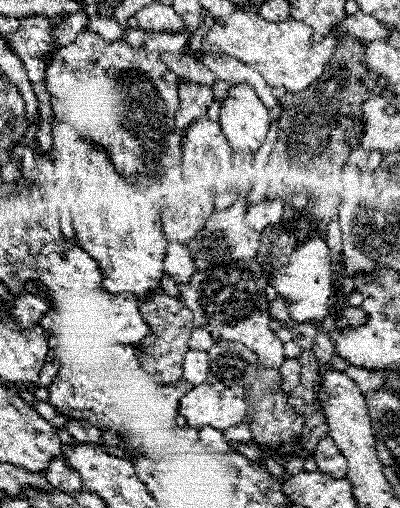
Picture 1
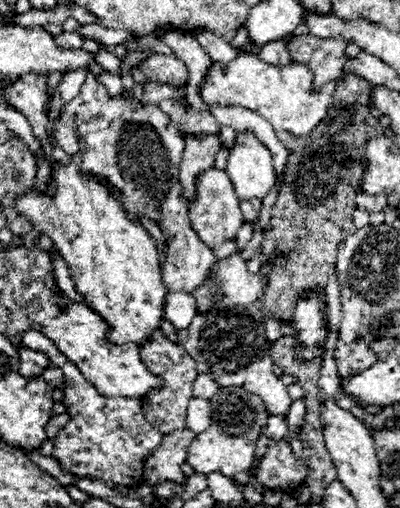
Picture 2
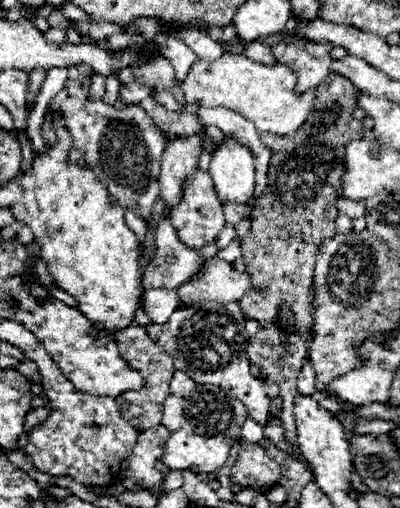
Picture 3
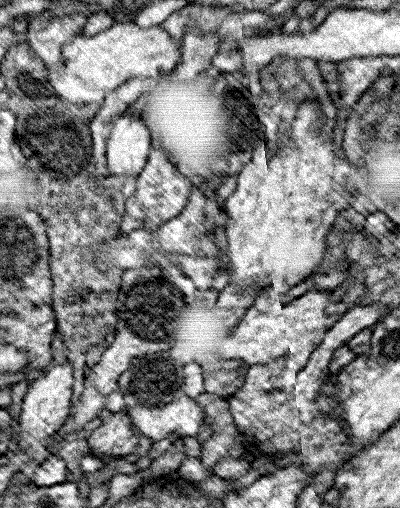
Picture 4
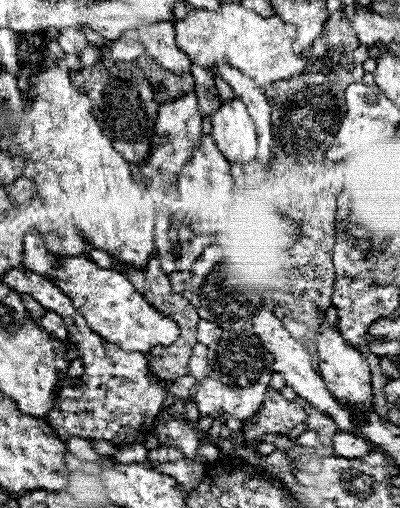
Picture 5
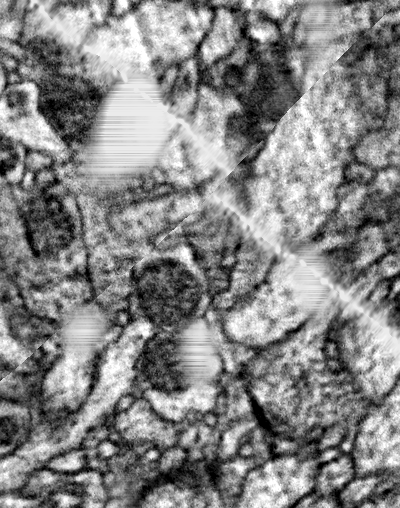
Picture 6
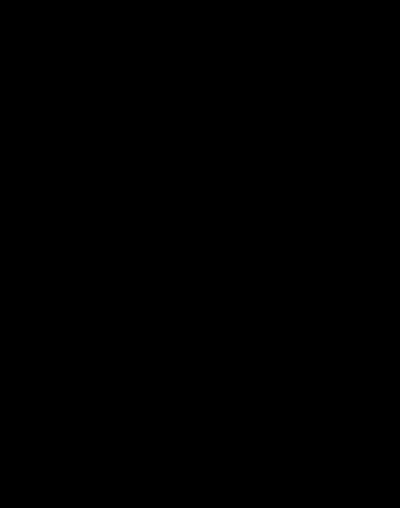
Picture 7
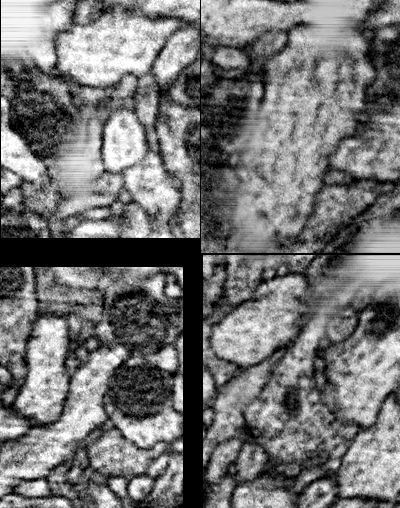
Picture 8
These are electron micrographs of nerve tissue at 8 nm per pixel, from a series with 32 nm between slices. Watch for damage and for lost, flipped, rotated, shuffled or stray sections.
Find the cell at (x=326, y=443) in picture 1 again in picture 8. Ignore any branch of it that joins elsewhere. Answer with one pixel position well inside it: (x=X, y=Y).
(x=40, y=487)

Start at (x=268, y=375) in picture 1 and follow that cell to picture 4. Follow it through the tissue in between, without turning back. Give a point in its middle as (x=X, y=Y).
(x=114, y=402)

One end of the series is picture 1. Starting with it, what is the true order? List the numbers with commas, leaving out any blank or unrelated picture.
1, 2, 3, 4, 5, 6, 8

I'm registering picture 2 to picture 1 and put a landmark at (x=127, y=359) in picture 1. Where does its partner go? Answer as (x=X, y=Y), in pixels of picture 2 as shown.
(x=131, y=409)

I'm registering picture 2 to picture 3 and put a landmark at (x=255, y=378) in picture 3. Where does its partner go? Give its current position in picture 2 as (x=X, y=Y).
(x=278, y=378)

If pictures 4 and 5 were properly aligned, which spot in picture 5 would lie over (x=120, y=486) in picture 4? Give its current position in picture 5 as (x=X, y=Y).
(x=277, y=463)

